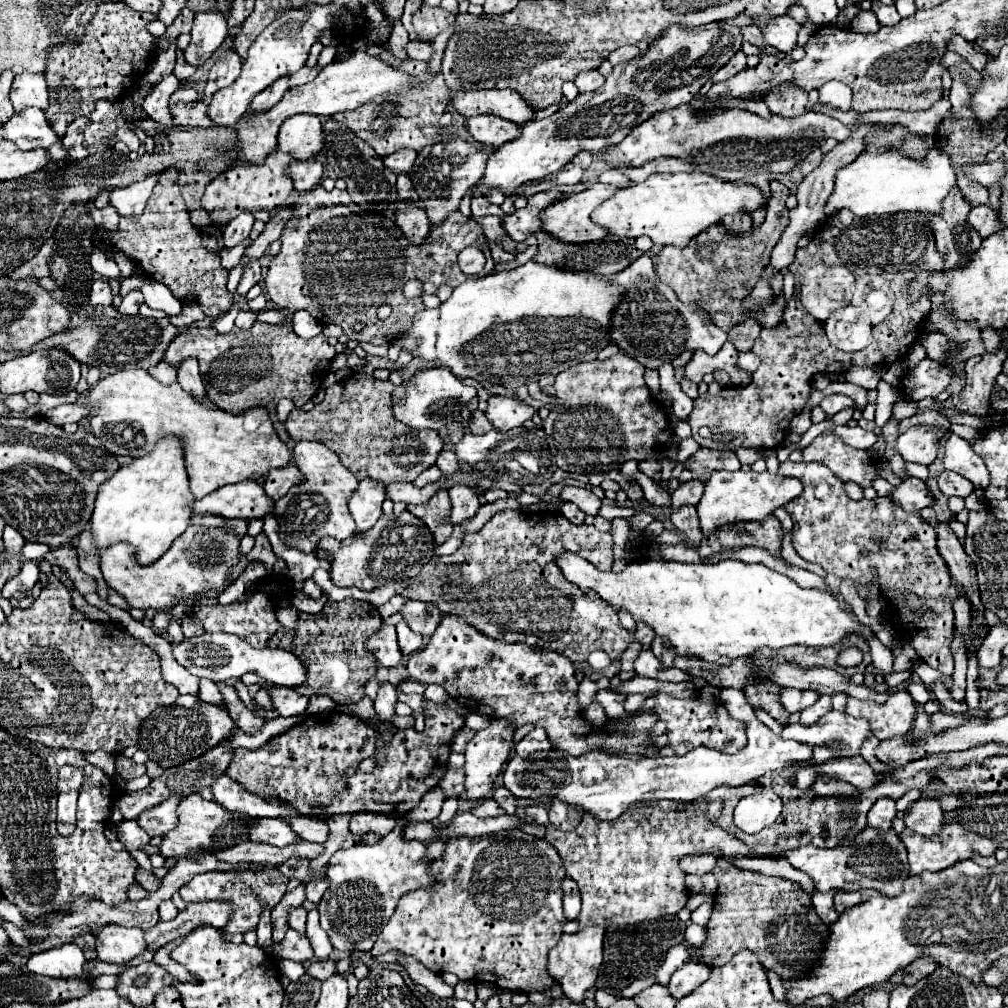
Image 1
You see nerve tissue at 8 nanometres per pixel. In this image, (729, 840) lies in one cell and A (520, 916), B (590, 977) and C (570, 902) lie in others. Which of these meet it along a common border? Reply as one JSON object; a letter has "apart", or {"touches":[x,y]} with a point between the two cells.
{"A":{"touches":[557,853]},"B":{"touches":[593,923]},"C":{"touches":[578,892]}}

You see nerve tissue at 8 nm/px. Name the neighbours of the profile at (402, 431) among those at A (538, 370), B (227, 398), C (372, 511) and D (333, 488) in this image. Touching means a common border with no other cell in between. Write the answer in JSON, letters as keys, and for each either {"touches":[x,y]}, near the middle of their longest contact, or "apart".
{"A":"apart","B":{"touches":[286,430]},"C":{"touches":[373,479]},"D":{"touches":[334,452]}}

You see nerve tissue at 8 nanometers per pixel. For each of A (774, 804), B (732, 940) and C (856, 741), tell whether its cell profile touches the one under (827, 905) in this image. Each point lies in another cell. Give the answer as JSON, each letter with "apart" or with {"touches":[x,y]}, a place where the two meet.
{"A":"apart","B":{"touches":[816,911]},"C":"apart"}

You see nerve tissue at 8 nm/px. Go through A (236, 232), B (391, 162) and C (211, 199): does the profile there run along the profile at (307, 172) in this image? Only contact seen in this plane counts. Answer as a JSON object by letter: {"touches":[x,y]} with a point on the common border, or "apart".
{"A":"apart","B":"apart","C":{"touches":[291,177]}}

